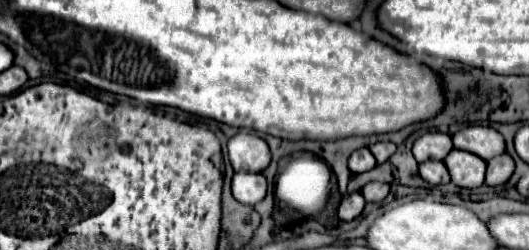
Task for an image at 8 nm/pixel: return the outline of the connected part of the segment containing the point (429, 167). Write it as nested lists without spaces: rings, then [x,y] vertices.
[[[423,162],[419,164],[419,174],[423,180],[427,180],[433,186],[449,182],[449,172],[443,162]]]

